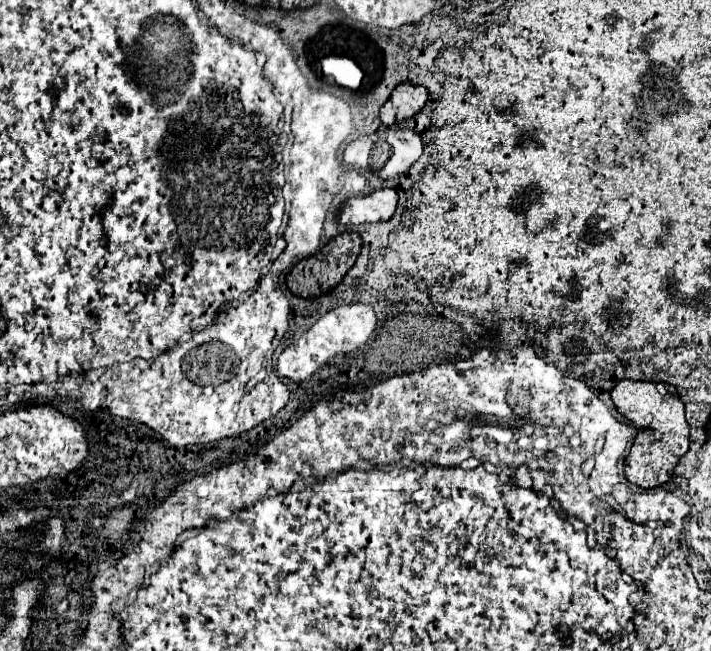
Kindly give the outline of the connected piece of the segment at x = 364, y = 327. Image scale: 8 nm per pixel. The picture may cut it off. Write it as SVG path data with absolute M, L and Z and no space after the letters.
M352 303L352 305L342 305L338 309L332 309L330 313L322 315L300 339L296 339L292 345L288 345L280 357L278 357L278 373L284 379L290 379L294 383L302 383L310 379L320 367L328 363L328 359L336 357L338 353L352 353L366 346L374 339L378 331L376 326L376 315L370 305L362 303Z

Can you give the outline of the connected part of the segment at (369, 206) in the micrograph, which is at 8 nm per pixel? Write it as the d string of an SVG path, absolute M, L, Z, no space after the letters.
M380 189L374 191L372 195L352 197L344 201L344 209L338 221L346 227L388 221L396 211L396 203L398 203L398 195L394 189Z

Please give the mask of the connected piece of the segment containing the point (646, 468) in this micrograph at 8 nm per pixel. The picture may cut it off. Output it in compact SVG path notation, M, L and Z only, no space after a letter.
M624 379L612 389L612 401L616 409L632 421L636 427L644 427L638 431L634 445L626 457L626 479L642 489L654 489L664 485L670 477L678 459L688 451L690 435L688 423L684 419L684 403L678 399L672 385L666 385L666 395L660 393L658 383L652 381L632 381Z

